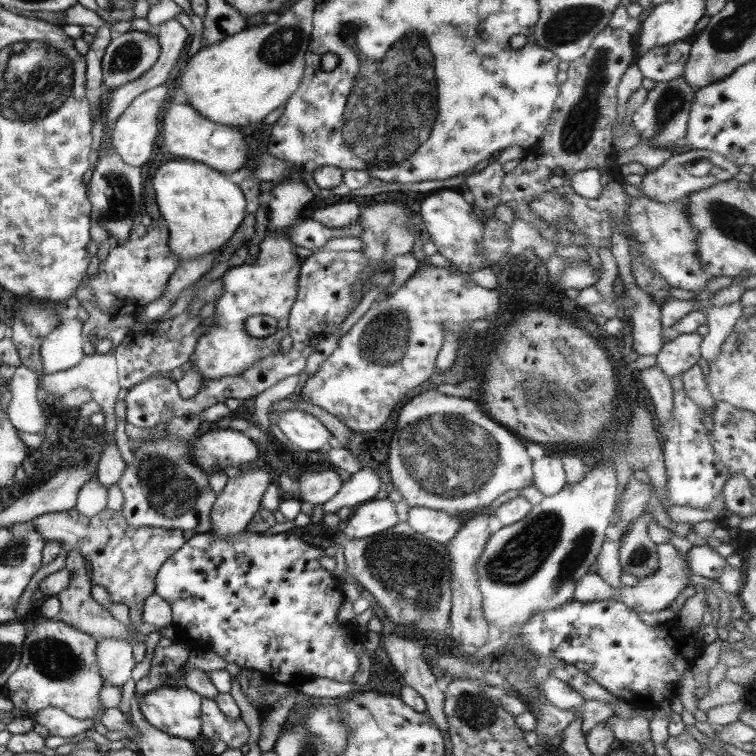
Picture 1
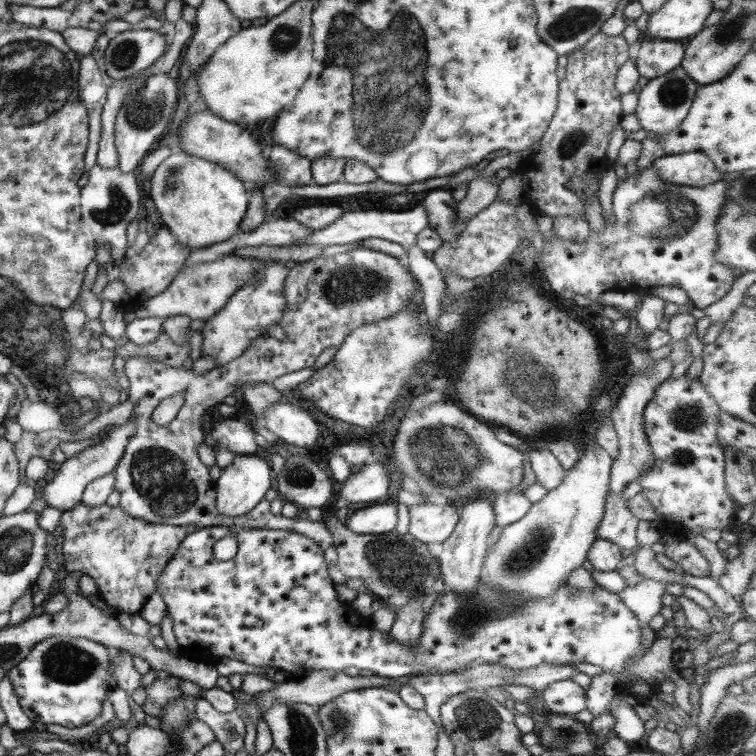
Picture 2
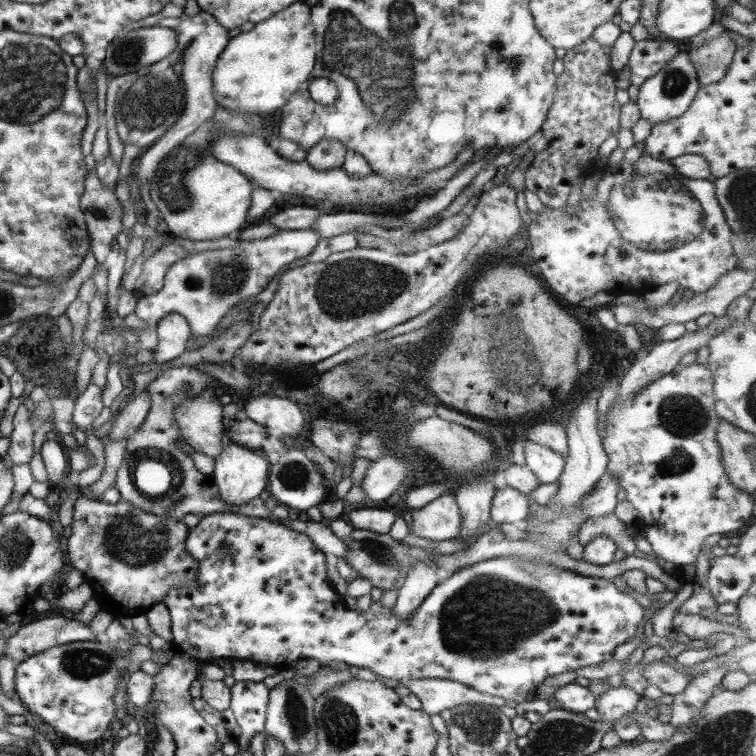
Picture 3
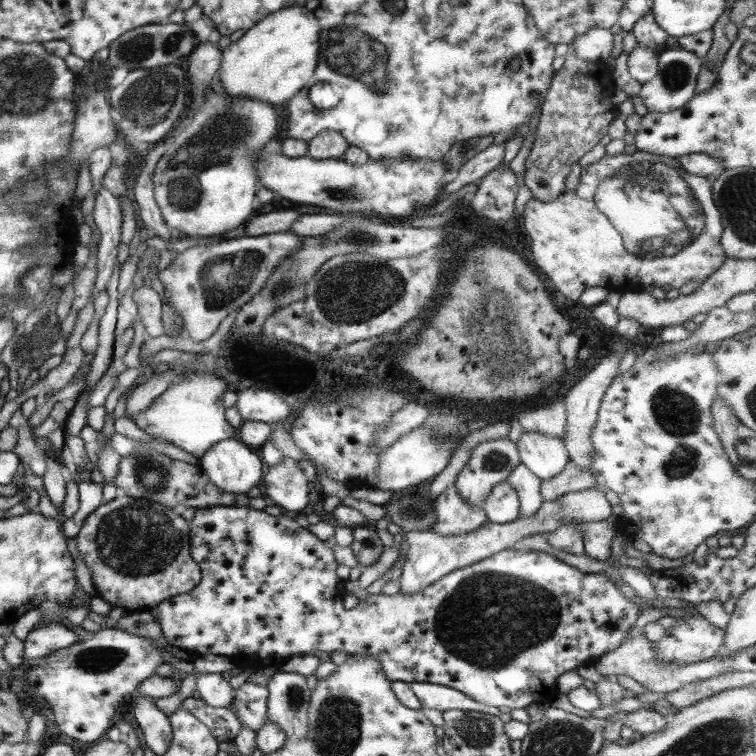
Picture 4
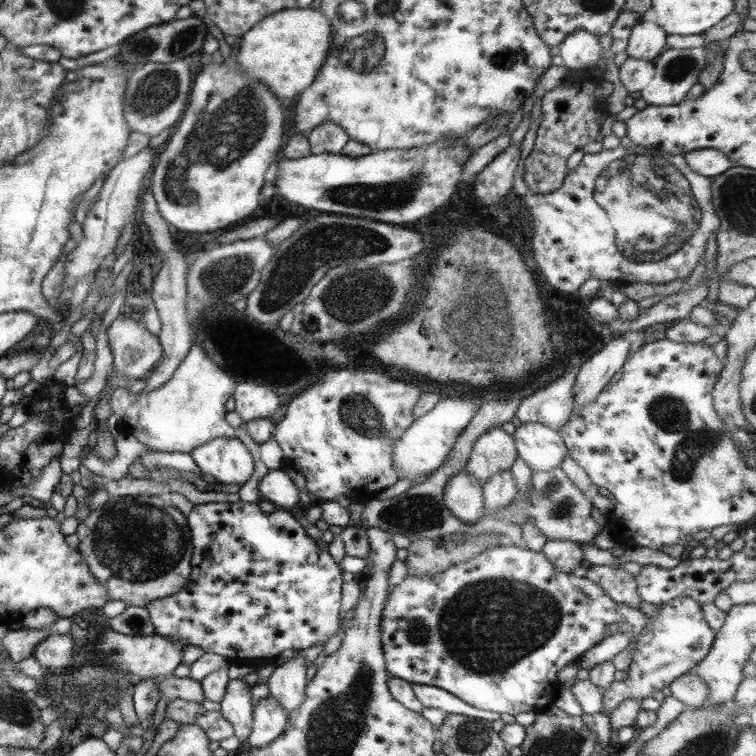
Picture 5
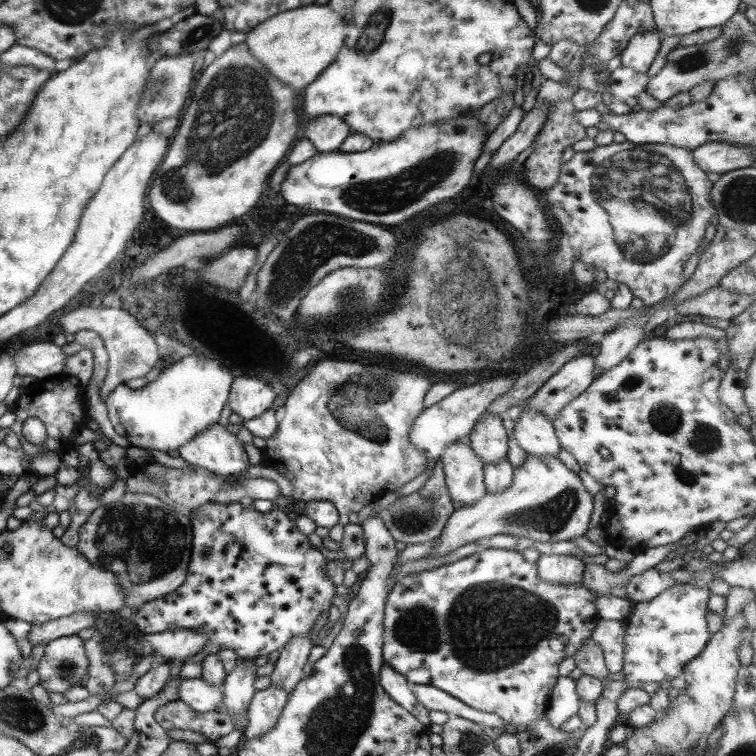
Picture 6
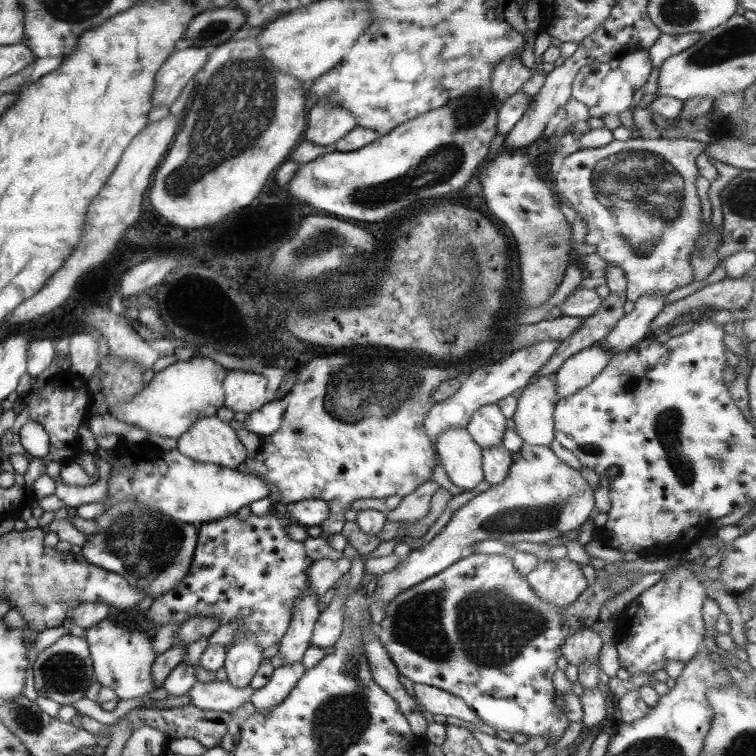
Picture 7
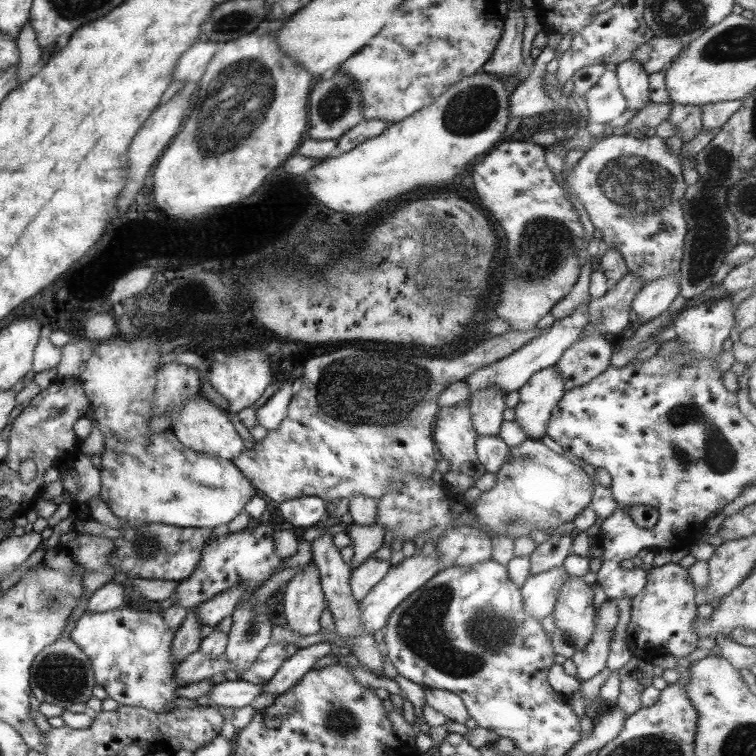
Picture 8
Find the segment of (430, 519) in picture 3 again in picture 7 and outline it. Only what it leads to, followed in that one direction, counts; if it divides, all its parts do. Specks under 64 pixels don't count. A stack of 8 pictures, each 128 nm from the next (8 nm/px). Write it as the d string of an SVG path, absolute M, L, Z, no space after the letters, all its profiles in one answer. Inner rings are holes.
M464 426L441 431L433 448L451 484L471 490L484 479L481 448Z

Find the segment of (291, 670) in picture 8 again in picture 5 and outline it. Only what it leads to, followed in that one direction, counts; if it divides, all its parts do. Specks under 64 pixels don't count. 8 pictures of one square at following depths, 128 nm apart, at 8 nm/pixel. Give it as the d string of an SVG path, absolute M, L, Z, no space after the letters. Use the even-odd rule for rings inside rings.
M269 694L252 706L251 734L247 738L250 749L263 748L283 734L288 722L286 712L280 706L281 703Z

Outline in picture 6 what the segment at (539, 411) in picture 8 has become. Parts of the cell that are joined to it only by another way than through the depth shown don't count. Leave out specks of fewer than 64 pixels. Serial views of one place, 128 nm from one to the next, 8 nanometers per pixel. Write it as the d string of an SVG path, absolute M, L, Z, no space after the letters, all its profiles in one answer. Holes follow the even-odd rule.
M521 410L519 418L514 421L512 435L527 455L557 456L561 450L552 423L537 410Z

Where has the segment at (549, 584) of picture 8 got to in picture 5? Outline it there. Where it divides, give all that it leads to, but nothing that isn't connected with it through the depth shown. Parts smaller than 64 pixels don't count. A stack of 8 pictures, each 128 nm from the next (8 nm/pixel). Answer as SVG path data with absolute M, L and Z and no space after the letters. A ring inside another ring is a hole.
M547 540L540 551L557 572L581 572L581 547L571 540Z

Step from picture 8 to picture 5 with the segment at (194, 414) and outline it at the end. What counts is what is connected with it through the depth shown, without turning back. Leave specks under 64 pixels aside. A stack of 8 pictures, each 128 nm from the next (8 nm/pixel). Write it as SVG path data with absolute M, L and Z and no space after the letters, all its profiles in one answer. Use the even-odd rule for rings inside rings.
M218 436L190 452L200 473L213 483L242 485L253 472L247 448L236 437Z

